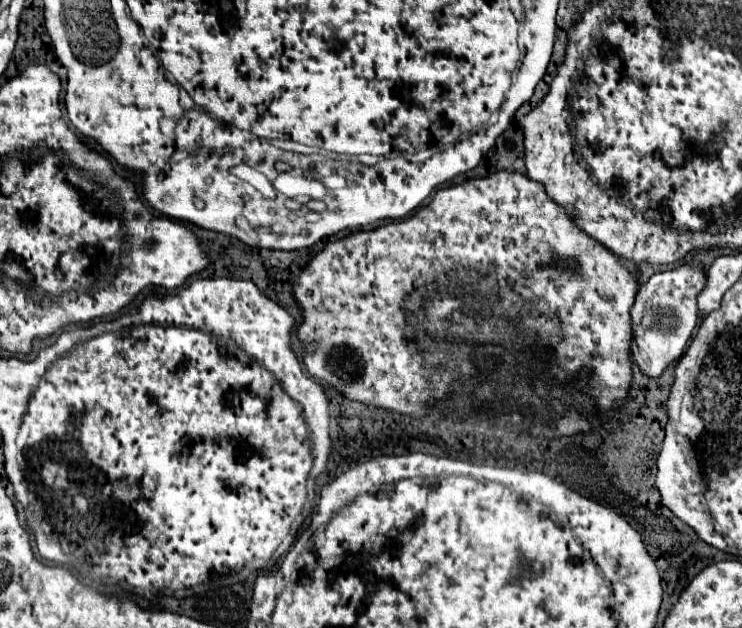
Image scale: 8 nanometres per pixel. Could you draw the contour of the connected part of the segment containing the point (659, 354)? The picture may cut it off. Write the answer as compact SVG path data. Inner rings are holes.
M700 261L682 263L670 271L656 273L644 283L638 293L636 301L630 309L632 317L632 355L638 367L648 377L658 377L668 367L668 363L678 361L684 353L684 347L698 323L698 309L696 297L700 289L706 285L706 269Z

